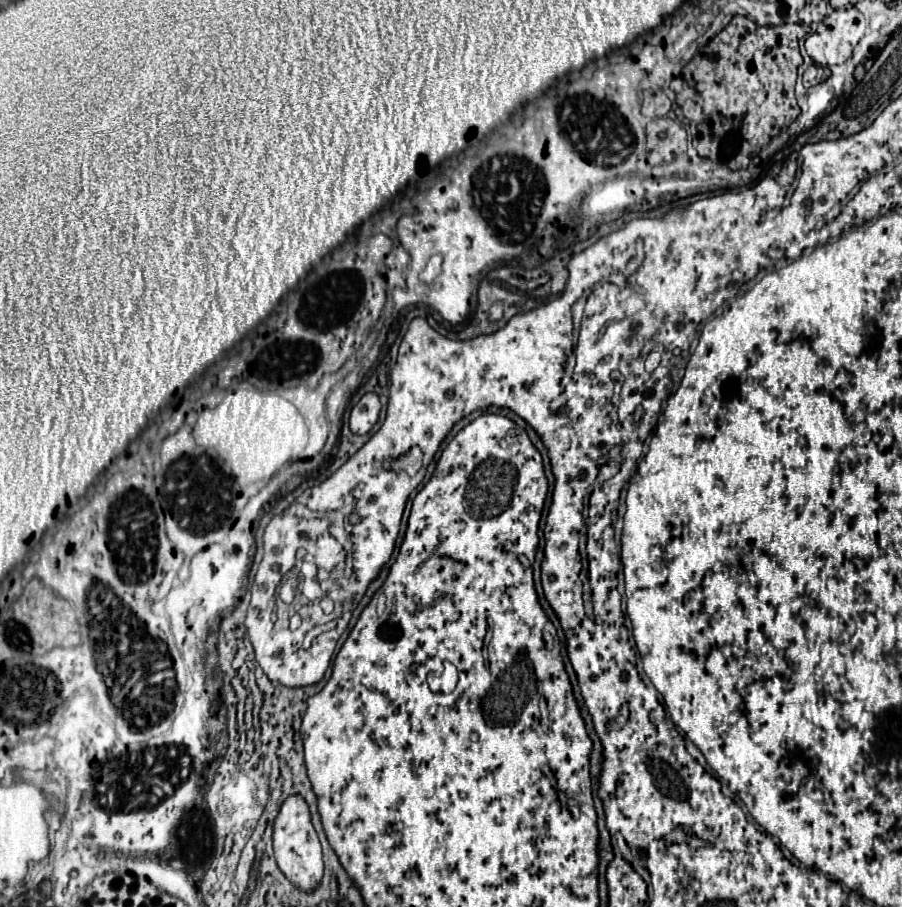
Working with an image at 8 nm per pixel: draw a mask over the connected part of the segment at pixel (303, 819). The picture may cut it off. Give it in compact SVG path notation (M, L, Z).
M290 796L280 806L280 814L274 822L274 856L280 866L280 870L286 874L286 878L296 884L302 890L314 890L316 884L322 878L322 848L316 836L316 830L310 822L310 812L302 796Z

